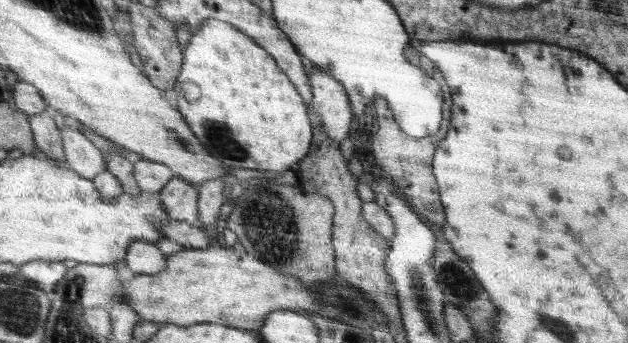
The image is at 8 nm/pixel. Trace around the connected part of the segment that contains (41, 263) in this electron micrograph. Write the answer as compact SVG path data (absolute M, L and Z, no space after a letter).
M35 260L21 267L22 274L41 286L47 294L53 294L69 270L63 261Z

